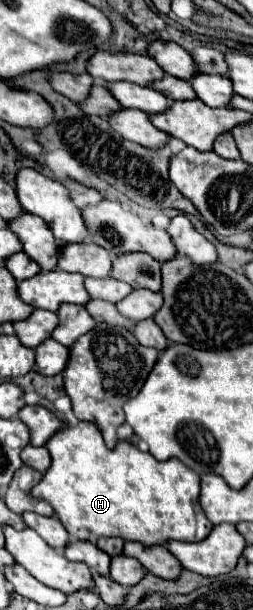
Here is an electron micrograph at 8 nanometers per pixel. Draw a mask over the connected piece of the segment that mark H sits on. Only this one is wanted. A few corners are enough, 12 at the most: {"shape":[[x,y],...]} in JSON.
{"shape":[[92,423],[32,489],[72,541],[202,541],[200,475]]}

